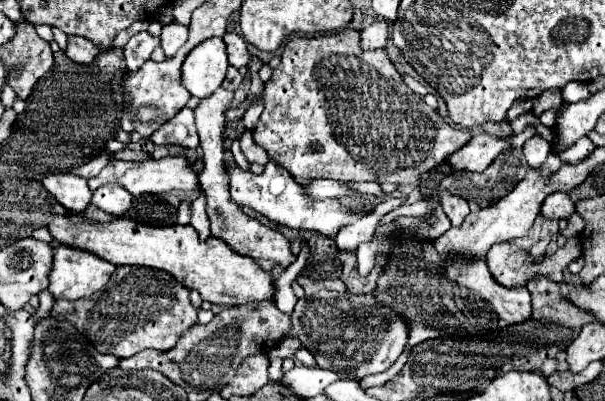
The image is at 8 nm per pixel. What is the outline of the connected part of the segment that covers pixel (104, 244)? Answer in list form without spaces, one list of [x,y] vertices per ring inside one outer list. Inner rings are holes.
[[[53,216],[47,226],[53,240],[63,246],[97,254],[99,258],[123,266],[149,266],[169,272],[177,282],[189,290],[197,290],[203,300],[221,306],[241,306],[247,302],[271,300],[275,296],[273,276],[255,264],[253,258],[237,256],[229,246],[217,238],[201,242],[195,228],[191,226],[145,226],[127,218],[101,224],[83,224],[83,236],[77,236],[77,228],[67,216]]]

